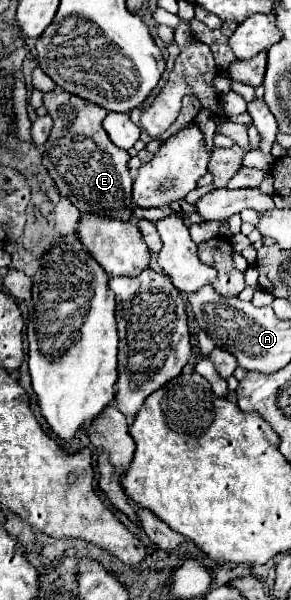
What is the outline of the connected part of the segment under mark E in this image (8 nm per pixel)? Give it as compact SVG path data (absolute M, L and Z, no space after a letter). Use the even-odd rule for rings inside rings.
M55 88L43 96L43 106L49 110L55 126L45 144L43 164L49 170L55 186L83 212L103 212L119 220L133 216L131 204L131 176L127 168L127 150L117 148L101 122L107 114L105 108L73 96L61 88Z

